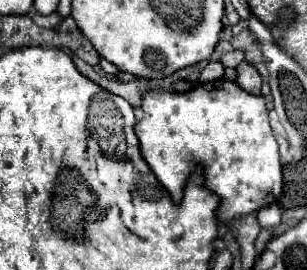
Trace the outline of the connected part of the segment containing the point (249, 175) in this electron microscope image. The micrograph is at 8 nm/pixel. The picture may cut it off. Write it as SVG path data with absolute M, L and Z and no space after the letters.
M211 82L197 86L187 94L147 92L143 94L141 110L143 118L135 126L135 134L141 142L141 154L175 202L181 200L183 186L197 164L205 168L205 188L221 196L217 214L219 222L231 222L233 218L247 216L267 204L277 202L283 188L283 168L263 96L253 96L235 82Z

